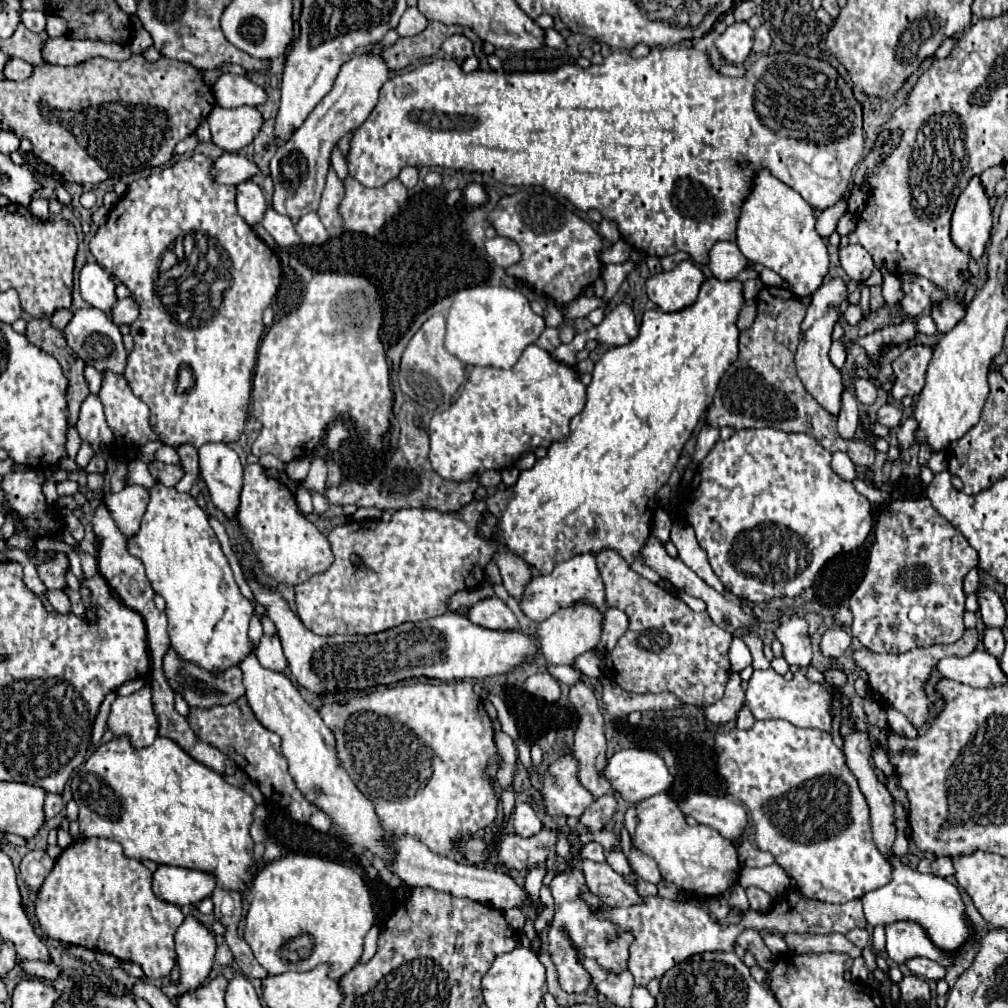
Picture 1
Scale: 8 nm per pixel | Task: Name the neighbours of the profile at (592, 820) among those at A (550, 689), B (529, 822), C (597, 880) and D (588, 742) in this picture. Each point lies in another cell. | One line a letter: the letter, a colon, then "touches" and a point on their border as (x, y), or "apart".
A: apart
B: apart
C: apart
D: touches (605, 795)

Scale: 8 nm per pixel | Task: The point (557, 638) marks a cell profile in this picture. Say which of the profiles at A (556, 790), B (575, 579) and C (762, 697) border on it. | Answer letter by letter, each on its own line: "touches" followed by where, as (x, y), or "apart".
A: apart
B: touches (570, 605)
C: apart

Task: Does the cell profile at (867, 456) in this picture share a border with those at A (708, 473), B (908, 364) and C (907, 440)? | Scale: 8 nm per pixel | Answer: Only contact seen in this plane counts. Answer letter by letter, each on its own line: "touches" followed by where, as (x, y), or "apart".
A: touches (789, 432)
B: apart
C: apart

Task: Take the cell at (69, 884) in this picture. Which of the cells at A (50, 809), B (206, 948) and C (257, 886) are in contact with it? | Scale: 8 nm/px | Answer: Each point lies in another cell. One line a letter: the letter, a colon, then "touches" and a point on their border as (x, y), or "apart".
A: apart
B: touches (174, 940)
C: apart

